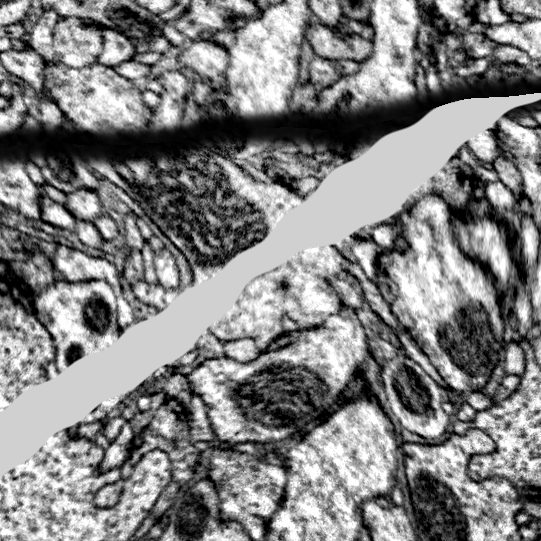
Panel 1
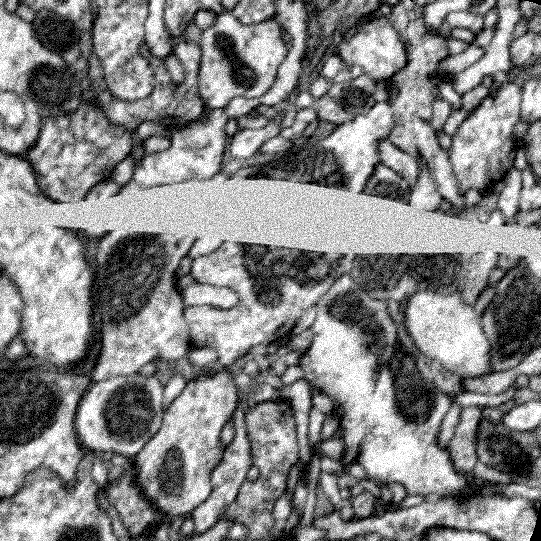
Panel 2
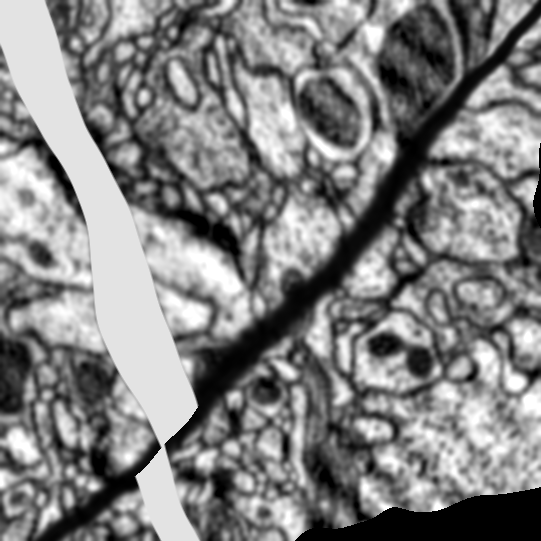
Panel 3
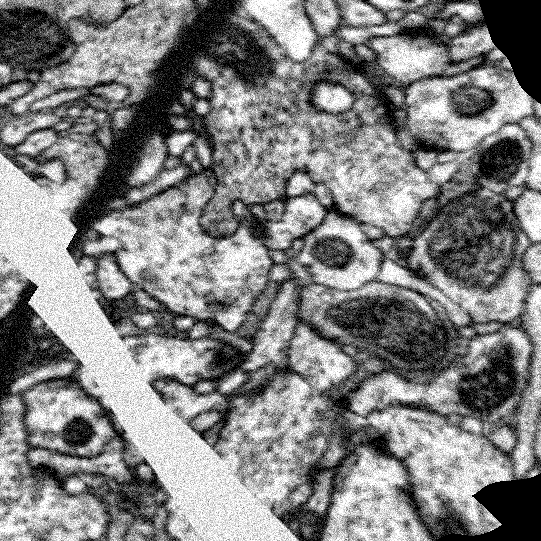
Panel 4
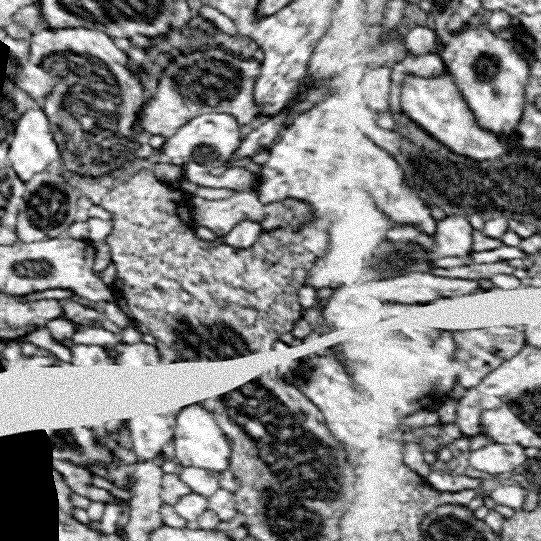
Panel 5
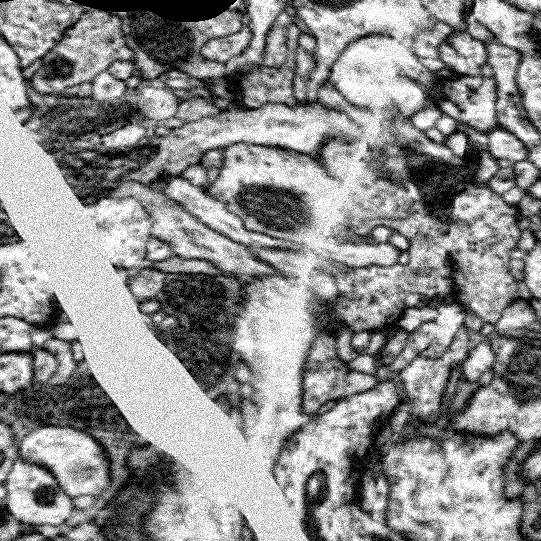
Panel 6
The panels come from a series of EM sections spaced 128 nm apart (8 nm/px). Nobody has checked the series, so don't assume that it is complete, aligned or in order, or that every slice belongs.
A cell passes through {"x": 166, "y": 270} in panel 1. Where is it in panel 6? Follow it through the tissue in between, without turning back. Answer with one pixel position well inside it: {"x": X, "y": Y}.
{"x": 148, "y": 282}

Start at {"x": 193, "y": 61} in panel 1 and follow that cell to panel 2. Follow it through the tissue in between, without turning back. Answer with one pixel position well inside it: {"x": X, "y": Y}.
{"x": 482, "y": 264}

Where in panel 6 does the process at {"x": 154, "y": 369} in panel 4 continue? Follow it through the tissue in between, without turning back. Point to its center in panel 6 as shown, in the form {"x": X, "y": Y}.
{"x": 74, "y": 457}

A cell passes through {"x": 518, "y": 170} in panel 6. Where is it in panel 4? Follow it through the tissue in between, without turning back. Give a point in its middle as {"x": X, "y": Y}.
{"x": 503, "y": 94}

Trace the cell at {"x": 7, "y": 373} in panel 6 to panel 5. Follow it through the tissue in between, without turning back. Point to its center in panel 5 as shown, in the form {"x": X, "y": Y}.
{"x": 532, "y": 242}

